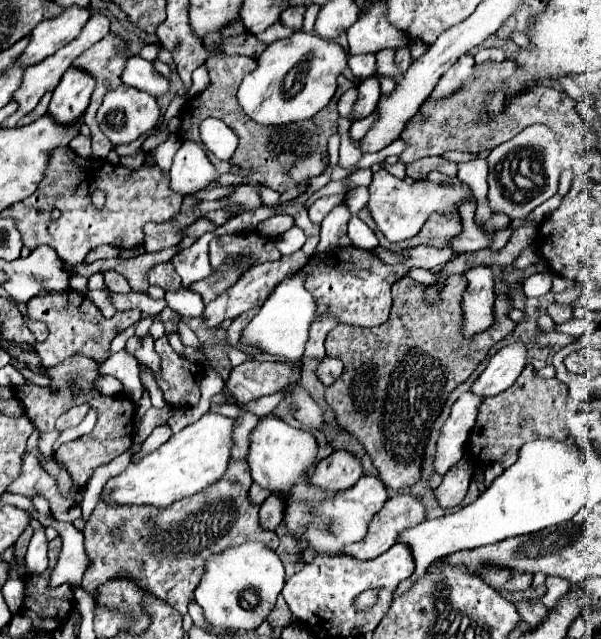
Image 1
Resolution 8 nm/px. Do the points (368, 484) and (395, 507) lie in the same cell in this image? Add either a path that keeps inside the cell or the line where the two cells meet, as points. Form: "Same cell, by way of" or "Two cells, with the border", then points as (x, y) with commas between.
Two cells, with the border (343, 555), (343, 549), (346, 549), (347, 545), (361, 542), (366, 537), (371, 519), (389, 500)

